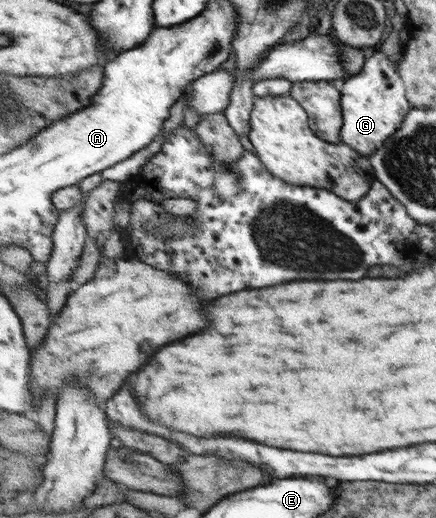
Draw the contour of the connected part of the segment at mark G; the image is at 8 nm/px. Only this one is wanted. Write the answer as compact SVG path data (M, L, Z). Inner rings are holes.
M371 51L366 57L364 71L360 75L352 77L352 79L341 82L340 88L345 118L345 125L342 129L343 142L352 146L352 148L364 156L372 157L375 152L384 149L387 141L392 139L404 126L404 123L407 122L408 115L414 108L408 96L407 85L404 78L400 75L397 62L388 53L382 51Z

